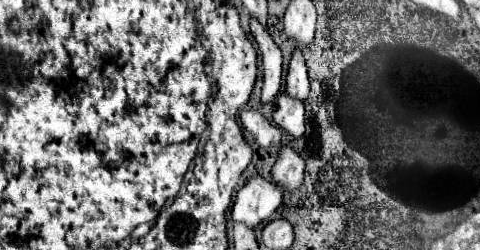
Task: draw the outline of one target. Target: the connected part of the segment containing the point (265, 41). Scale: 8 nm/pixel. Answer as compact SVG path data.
M250 19L250 33L256 39L262 55L262 67L264 67L264 87L262 87L262 103L268 103L274 99L280 91L282 81L282 51L274 43L270 31L266 25L262 25L256 19Z

